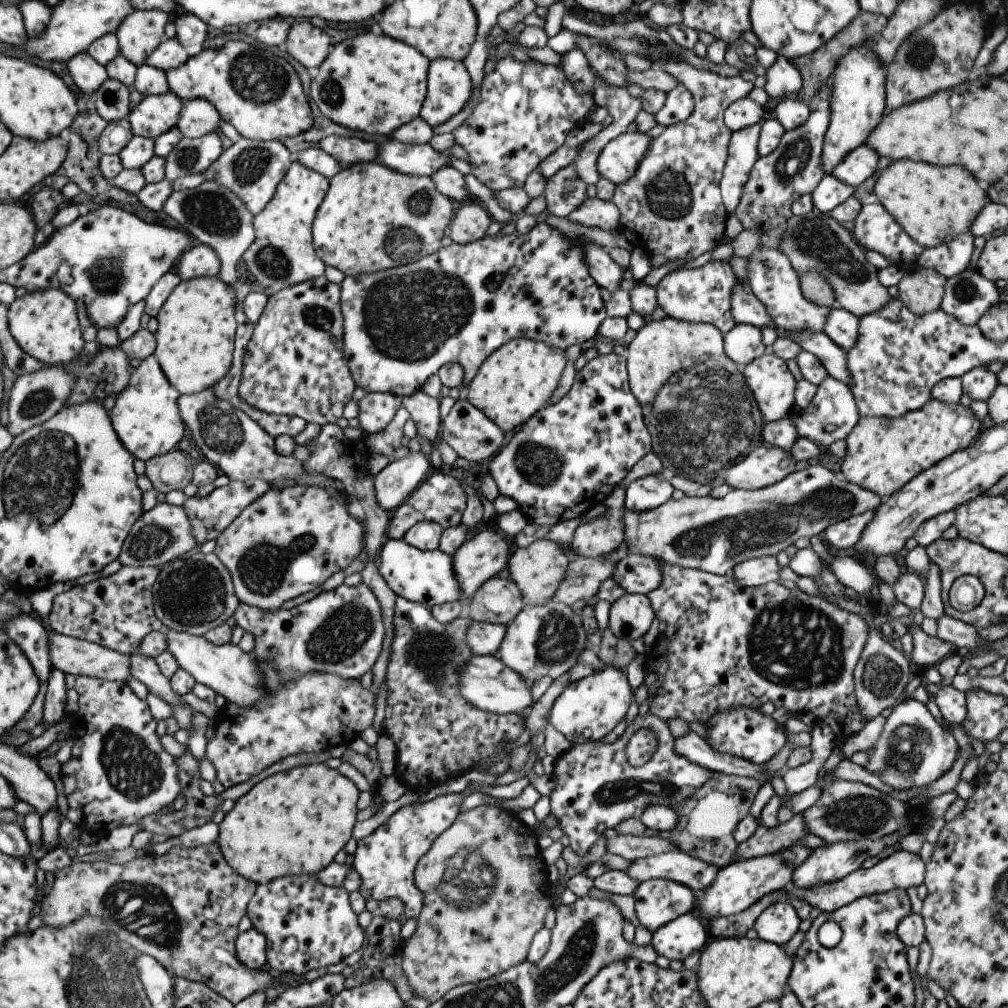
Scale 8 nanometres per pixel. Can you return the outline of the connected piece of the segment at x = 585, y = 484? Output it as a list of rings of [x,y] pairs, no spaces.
[[[612,352],[606,355],[596,354],[576,372],[567,394],[553,404],[547,405],[539,409],[535,414],[532,414],[531,418],[528,418],[521,425],[521,428],[513,434],[509,442],[486,461],[485,469],[491,478],[493,478],[498,488],[498,494],[512,498],[517,503],[517,510],[523,514],[527,522],[536,524],[537,526],[550,527],[554,524],[574,519],[575,517],[580,518],[587,510],[591,510],[593,506],[603,504],[604,500],[608,498],[609,493],[613,490],[613,487],[625,478],[625,474],[629,472],[633,464],[651,450],[650,434],[647,432],[642,420],[641,405],[633,396],[628,385],[626,358],[620,355],[616,356]]]

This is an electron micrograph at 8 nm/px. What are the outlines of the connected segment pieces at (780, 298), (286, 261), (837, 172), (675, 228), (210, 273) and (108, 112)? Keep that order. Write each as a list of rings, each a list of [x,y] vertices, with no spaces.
[[[759,245],[747,259],[747,277],[745,281],[777,328],[788,333],[822,332],[830,307],[813,304],[804,298],[800,293],[798,274],[792,269],[788,258],[781,251]]]
[[[293,159],[265,208],[252,218],[255,238],[241,257],[245,268],[249,270],[253,286],[267,296],[323,276],[325,267],[314,251],[311,227],[317,207],[327,189],[328,180],[324,176],[301,166]]]
[[[863,143],[849,151],[830,174],[855,189],[876,171],[879,157],[869,145]]]
[[[656,37],[655,40],[653,40],[653,42],[654,45],[650,50],[650,62],[652,63],[652,65],[659,67],[661,70],[664,70],[666,73],[673,75],[678,80],[678,82],[681,83],[691,93],[691,96],[693,97],[694,100],[694,107],[693,110],[691,111],[691,114],[685,120],[675,123],[674,125],[667,125],[661,132],[661,134],[651,139],[651,142],[649,143],[649,146],[647,147],[645,154],[641,157],[641,160],[638,161],[638,163],[636,164],[636,169],[635,172],[633,173],[633,176],[630,176],[625,182],[617,183],[614,186],[614,193],[610,201],[617,207],[617,210],[619,211],[620,214],[618,220],[619,222],[618,232],[623,233],[623,236],[625,236],[626,240],[631,245],[645,247],[645,249],[651,255],[650,268],[657,268],[663,264],[666,264],[670,260],[675,260],[675,258],[690,260],[697,258],[697,256],[703,254],[703,252],[711,251],[714,249],[716,245],[722,243],[724,239],[723,234],[724,222],[728,215],[722,203],[722,196],[718,187],[718,182],[719,179],[721,178],[722,170],[727,160],[728,155],[727,147],[730,139],[730,134],[732,133],[724,125],[722,116],[724,110],[733,101],[736,101],[737,99],[743,97],[747,97],[749,91],[751,90],[751,88],[753,88],[753,85],[751,83],[751,80],[742,74],[733,77],[721,77],[711,71],[693,68],[692,65],[689,65],[688,63],[680,59],[676,59],[675,57],[672,57],[664,49],[664,46],[662,45],[663,43],[659,41]]]
[[[201,243],[185,249],[175,262],[173,271],[180,280],[189,280],[195,277],[214,277],[218,274],[220,262],[215,251]]]
[[[105,79],[94,91],[93,99],[97,114],[106,123],[126,118],[130,111],[128,88],[113,79]]]

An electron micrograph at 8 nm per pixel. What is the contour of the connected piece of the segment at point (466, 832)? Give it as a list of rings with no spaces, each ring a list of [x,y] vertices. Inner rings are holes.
[[[477,805],[467,812],[457,815],[457,818],[436,839],[433,839],[429,850],[417,861],[414,868],[413,882],[421,891],[423,906],[418,914],[417,928],[409,940],[402,945],[402,960],[400,967],[407,979],[408,987],[417,998],[423,998],[429,1003],[439,1000],[446,992],[462,984],[471,984],[488,979],[503,972],[506,968],[519,964],[526,954],[533,935],[543,927],[544,916],[550,905],[550,883],[546,877],[546,864],[541,858],[536,844],[534,832],[521,822],[513,813],[497,806]]]

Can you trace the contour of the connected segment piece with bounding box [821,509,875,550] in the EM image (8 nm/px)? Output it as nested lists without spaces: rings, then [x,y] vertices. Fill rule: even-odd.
[[[875,510],[857,513],[845,520],[831,523],[823,532],[821,539],[826,547],[834,550],[853,550],[867,523],[873,518]]]

